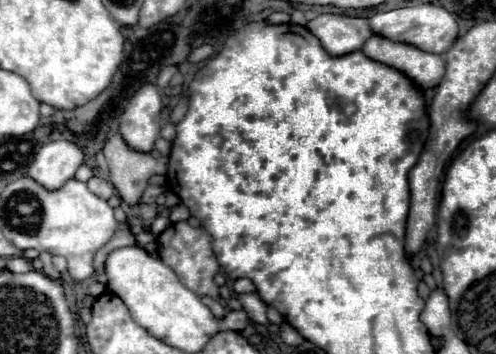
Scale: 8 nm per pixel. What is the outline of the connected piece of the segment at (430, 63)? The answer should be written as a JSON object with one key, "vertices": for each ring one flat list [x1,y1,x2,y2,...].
{"vertices":[[372,35,364,43,362,53,368,59,386,63,396,71,402,71,420,91,436,87,444,75,442,55,432,55,406,43,394,43,380,35]]}

